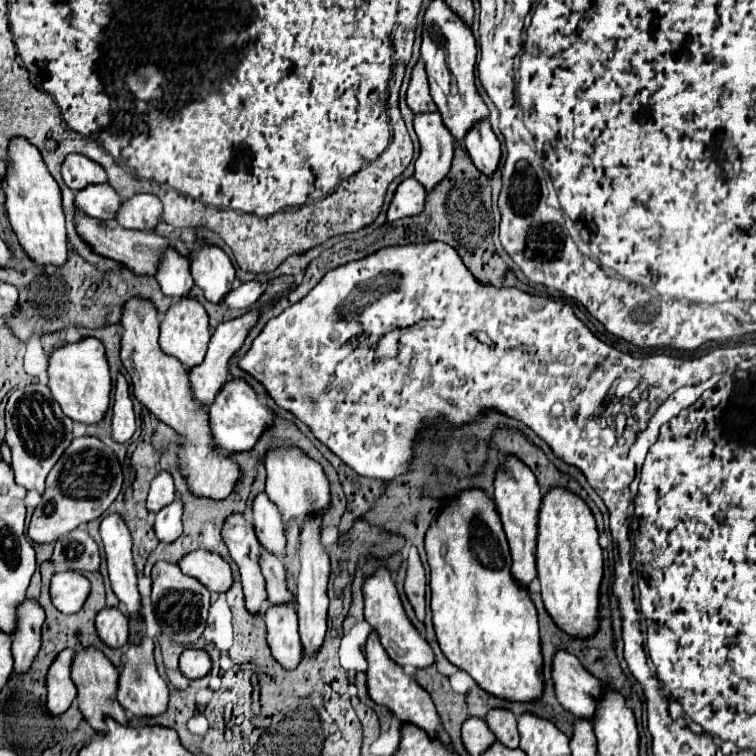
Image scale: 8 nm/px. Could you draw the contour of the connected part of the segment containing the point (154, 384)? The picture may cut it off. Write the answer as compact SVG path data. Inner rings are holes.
M130 299L122 313L120 325L122 325L120 359L132 379L134 397L158 421L166 423L180 435L178 469L180 469L182 477L186 479L190 493L192 495L196 493L198 497L208 497L208 499L226 499L226 495L230 495L230 491L234 491L238 479L242 477L242 469L228 455L214 453L214 449L218 445L214 443L214 437L212 437L212 431L208 425L210 423L208 409L202 407L194 399L194 395L190 391L188 371L182 367L182 363L178 363L178 359L174 359L170 355L164 355L158 345L160 319L158 319L154 305L144 299Z

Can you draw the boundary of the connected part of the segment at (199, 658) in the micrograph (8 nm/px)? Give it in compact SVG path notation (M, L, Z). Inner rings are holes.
M186 649L180 655L180 671L188 679L202 679L212 669L212 661L204 649Z

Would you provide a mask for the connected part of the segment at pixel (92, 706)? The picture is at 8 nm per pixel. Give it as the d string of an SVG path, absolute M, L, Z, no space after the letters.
M94 647L78 653L76 659L74 659L74 663L72 663L72 681L78 687L78 697L76 697L78 699L78 707L80 707L82 715L84 715L84 719L90 723L90 727L94 731L98 731L98 733L100 731L106 733L104 719L108 719L108 717L112 717L118 723L128 725L128 715L120 707L120 703L116 701L118 677L120 677L120 673L116 671L116 667L108 661L108 657L102 651L98 651Z

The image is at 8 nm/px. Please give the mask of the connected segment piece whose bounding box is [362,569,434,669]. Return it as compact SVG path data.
M386 569L376 571L370 579L366 579L362 591L364 591L364 619L378 633L380 643L384 651L390 655L390 659L394 659L394 663L398 665L414 665L416 669L430 667L434 663L434 651L406 617L406 611L402 607L402 601L398 597L390 573Z

